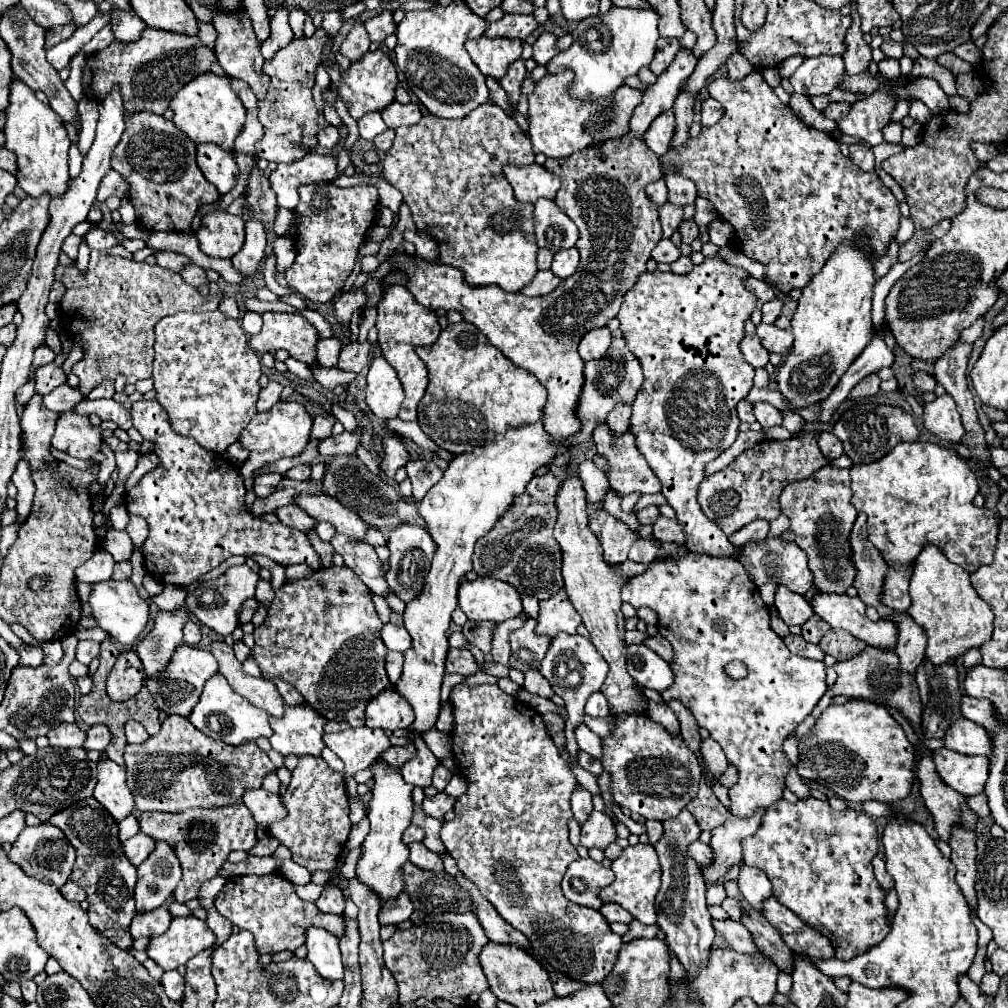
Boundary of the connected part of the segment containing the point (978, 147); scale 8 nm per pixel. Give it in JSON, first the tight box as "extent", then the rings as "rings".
{"extent":[971,142,998,162],"rings":[[[974,142],[971,145],[971,149],[976,155],[976,157],[981,161],[988,162],[989,160],[995,158],[998,152],[995,147],[991,144]]]}

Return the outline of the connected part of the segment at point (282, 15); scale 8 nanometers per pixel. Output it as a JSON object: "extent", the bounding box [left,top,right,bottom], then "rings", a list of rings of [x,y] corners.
{"extent":[261,6,293,60],"rings":[[[279,6],[269,22],[271,22],[271,34],[265,42],[261,42],[261,54],[265,60],[273,58],[273,54],[281,46],[285,46],[293,40],[293,32],[291,32],[291,26],[287,22],[287,8],[285,6]]]}

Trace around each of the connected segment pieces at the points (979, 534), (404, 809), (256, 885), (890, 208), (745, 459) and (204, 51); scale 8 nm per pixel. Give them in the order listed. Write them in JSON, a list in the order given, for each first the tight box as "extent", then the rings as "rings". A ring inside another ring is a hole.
[{"extent":[851,442,999,574],"rings":[[[901,442],[901,446],[895,446],[885,458],[881,458],[881,462],[853,466],[851,492],[851,506],[857,512],[867,514],[867,538],[883,554],[883,560],[895,570],[909,570],[927,544],[937,546],[947,560],[955,562],[969,574],[993,560],[999,532],[997,518],[989,508],[973,506],[973,498],[979,492],[977,478],[971,466],[949,448],[931,442]]]},{"extent":[357,762,413,902],"rings":[[[377,762],[371,766],[373,774],[373,788],[371,788],[371,800],[369,800],[369,822],[371,830],[369,836],[365,838],[361,846],[361,858],[357,862],[357,876],[361,882],[369,884],[375,892],[379,892],[381,902],[395,898],[401,894],[403,886],[403,874],[401,866],[407,862],[409,848],[403,844],[401,836],[411,824],[413,816],[413,800],[411,800],[411,790],[399,770],[393,770],[387,762]]]},{"extent":[215,872,345,954],"rings":[[[279,872],[267,876],[235,876],[225,882],[215,898],[215,908],[237,928],[249,930],[255,936],[255,946],[259,954],[277,954],[283,950],[295,952],[305,944],[305,932],[311,926],[325,928],[333,936],[341,938],[345,934],[345,920],[339,914],[321,912],[315,902],[305,902],[295,894],[293,884]]]},{"extent":[661,72,901,294],"rings":[[[759,72],[749,74],[741,82],[715,78],[707,84],[707,90],[709,96],[723,104],[723,118],[713,126],[701,126],[701,134],[689,138],[679,150],[663,154],[661,168],[671,172],[673,166],[683,178],[695,182],[697,196],[709,200],[717,214],[733,226],[737,250],[765,264],[763,280],[767,284],[773,284],[783,294],[789,294],[793,288],[805,288],[821,272],[837,246],[855,238],[869,248],[871,258],[879,260],[887,254],[887,246],[899,230],[901,212],[897,198],[879,180],[877,172],[863,172],[841,154],[831,134],[805,126],[787,104],[779,102]]]},{"extent":[699,432,827,536],"rings":[[[807,432],[801,438],[789,440],[769,440],[759,442],[757,446],[745,450],[733,464],[725,470],[715,472],[705,478],[699,486],[699,504],[709,520],[713,520],[727,536],[743,528],[745,524],[765,518],[775,520],[781,514],[779,496],[783,488],[791,482],[811,478],[817,470],[821,470],[827,462],[821,458],[821,450],[817,446],[817,432]]]},{"extent":[83,28,215,114],"rings":[[[145,28],[141,38],[135,42],[113,42],[101,52],[87,58],[83,68],[83,90],[85,96],[101,100],[111,86],[121,86],[123,106],[127,114],[133,112],[165,112],[171,98],[193,78],[211,70],[215,62],[215,52],[199,42],[197,36],[175,34],[157,28]]]}]

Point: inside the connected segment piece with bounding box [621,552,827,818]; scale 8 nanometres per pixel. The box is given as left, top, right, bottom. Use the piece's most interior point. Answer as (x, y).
(709, 610)

